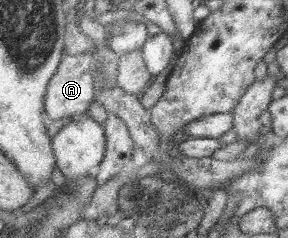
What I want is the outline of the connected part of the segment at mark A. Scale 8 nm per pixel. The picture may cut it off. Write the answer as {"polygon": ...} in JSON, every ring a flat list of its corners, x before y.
{"polygon":[[90,54,66,55,61,61,59,70,51,79,45,97,45,113,47,120,70,121,74,115,84,114,90,109,92,101,96,100,96,79,93,65,95,61]]}

